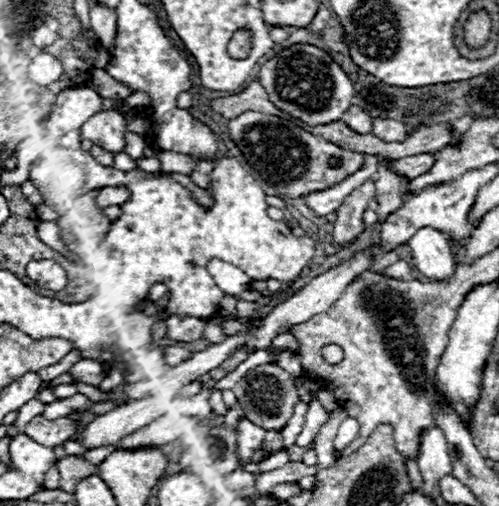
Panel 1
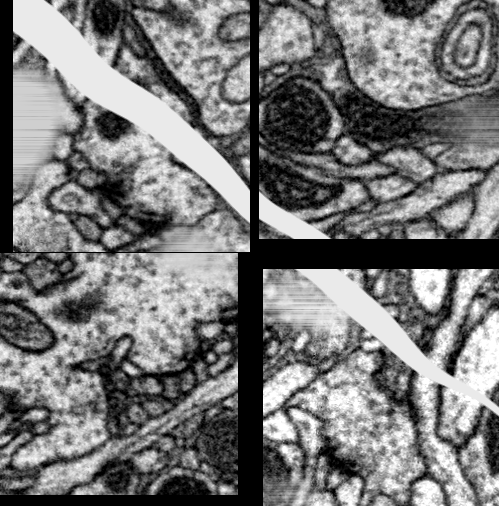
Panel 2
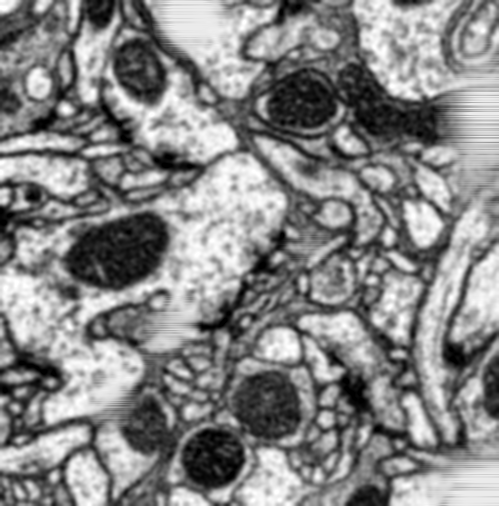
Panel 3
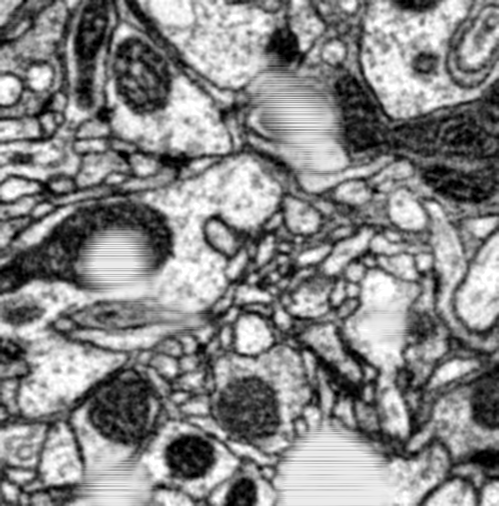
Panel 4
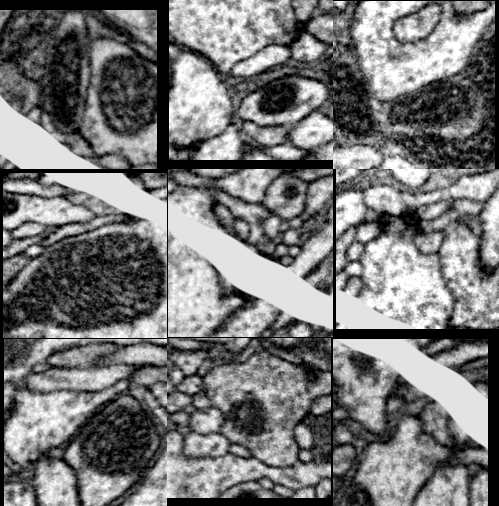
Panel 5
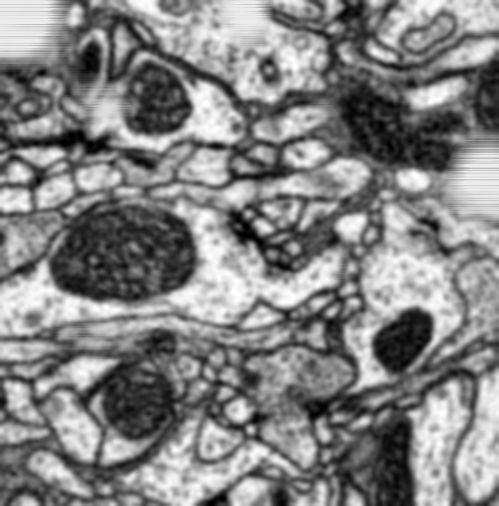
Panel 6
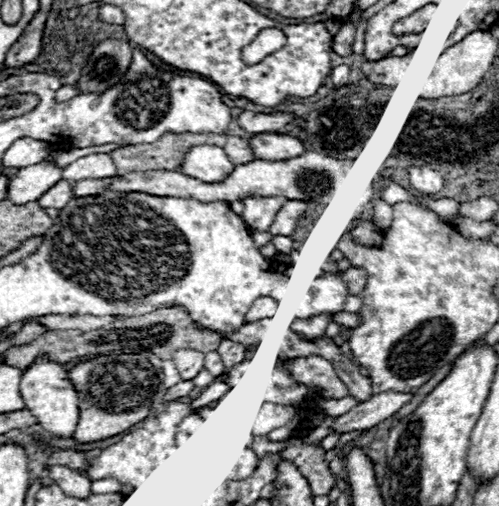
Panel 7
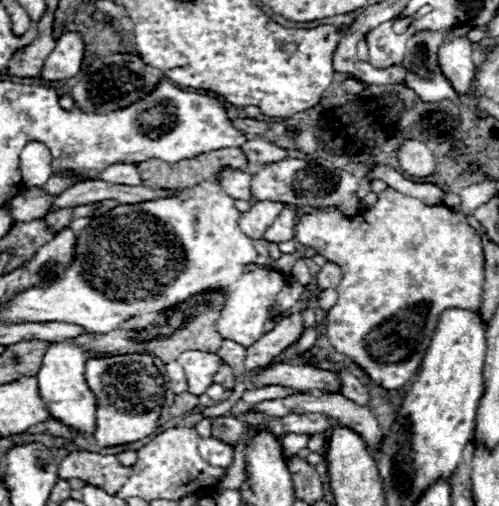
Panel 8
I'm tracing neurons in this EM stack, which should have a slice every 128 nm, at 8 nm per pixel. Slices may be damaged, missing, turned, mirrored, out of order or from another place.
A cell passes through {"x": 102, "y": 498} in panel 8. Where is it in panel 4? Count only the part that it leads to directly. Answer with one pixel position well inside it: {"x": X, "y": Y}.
{"x": 18, "y": 447}

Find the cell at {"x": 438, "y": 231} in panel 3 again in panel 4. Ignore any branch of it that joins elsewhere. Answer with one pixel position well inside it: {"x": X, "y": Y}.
{"x": 405, "y": 211}

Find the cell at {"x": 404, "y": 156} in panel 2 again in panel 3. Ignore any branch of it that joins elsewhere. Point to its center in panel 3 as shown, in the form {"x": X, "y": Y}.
{"x": 430, "y": 183}

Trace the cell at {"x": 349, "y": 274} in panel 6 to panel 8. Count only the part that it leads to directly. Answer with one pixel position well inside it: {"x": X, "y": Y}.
{"x": 329, "y": 278}

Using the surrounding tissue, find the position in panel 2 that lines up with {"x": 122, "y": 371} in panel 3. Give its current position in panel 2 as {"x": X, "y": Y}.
{"x": 92, "y": 416}

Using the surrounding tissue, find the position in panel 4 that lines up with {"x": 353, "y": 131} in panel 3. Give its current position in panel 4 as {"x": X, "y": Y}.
{"x": 347, "y": 137}

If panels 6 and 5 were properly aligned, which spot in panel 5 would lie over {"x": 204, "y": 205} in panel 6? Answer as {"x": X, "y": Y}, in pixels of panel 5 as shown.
{"x": 190, "y": 207}

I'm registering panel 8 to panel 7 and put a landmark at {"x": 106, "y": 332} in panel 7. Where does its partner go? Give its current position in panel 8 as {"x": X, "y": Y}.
{"x": 114, "y": 337}

